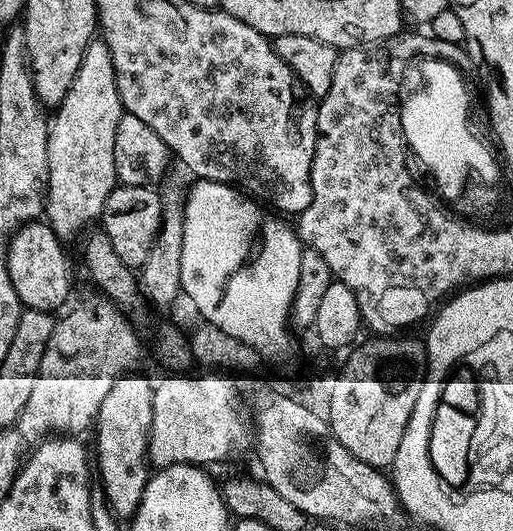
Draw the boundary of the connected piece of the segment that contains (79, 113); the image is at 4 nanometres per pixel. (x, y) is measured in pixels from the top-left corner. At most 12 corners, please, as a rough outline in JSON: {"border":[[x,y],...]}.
{"border":[[104,40],[49,125],[43,216],[61,241],[119,184],[126,111]]}

